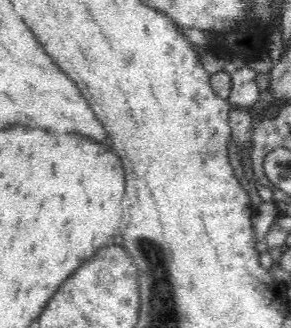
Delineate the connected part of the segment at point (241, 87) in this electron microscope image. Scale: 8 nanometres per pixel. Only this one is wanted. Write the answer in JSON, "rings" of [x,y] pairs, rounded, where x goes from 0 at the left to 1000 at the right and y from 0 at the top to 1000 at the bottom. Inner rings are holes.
{"rings":[[[845,186],[835,207],[814,210],[797,232],[797,277],[784,296],[790,326],[825,323],[859,335],[873,314],[887,308],[893,274],[880,253],[880,213]]]}

